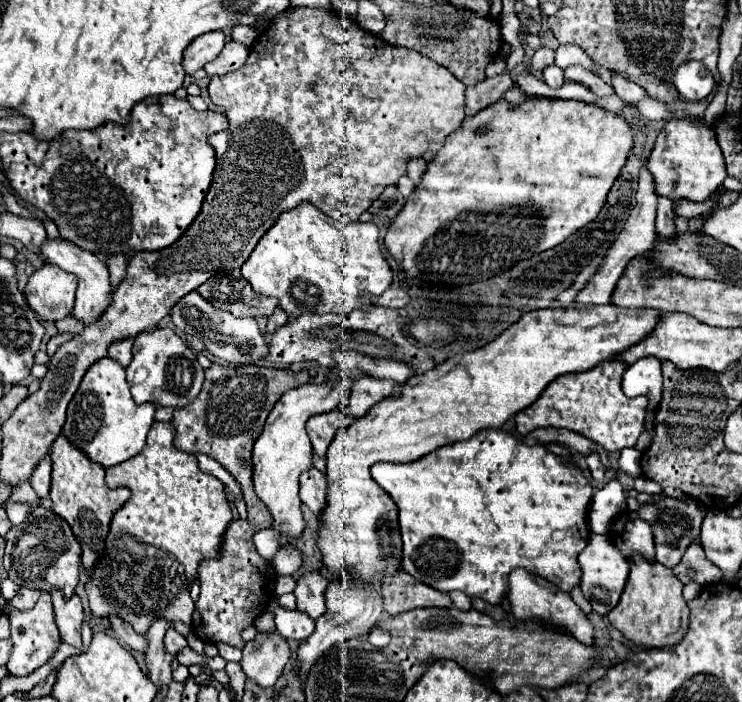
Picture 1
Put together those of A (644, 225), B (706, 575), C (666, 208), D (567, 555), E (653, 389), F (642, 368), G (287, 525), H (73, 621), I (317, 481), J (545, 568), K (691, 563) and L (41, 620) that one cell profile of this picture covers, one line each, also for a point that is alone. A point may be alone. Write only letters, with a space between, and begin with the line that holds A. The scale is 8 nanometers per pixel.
A
B K
C
D J
E F
G
H
I
L

